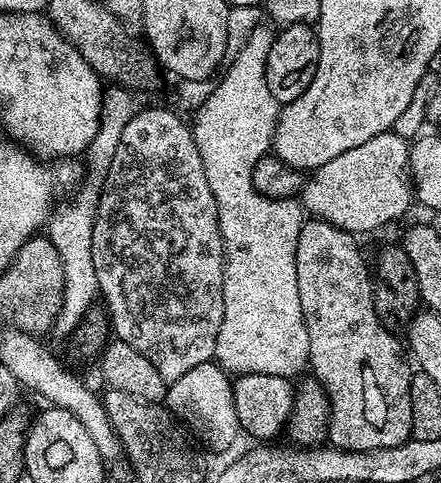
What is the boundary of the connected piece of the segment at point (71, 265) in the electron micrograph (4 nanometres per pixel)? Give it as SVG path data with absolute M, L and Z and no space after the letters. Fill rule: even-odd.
M111 85L102 92L99 131L88 145L84 159L89 176L72 197L71 203L59 210L58 208L45 225L45 236L59 252L64 267L66 300L91 305L96 302L100 289L98 276L95 274L94 255L91 252L91 240L94 239L94 219L97 217L98 205L102 201L105 189L105 178L111 169L111 162L119 147L120 136L127 123L145 109L150 101L149 95L143 91L126 89L122 85Z

